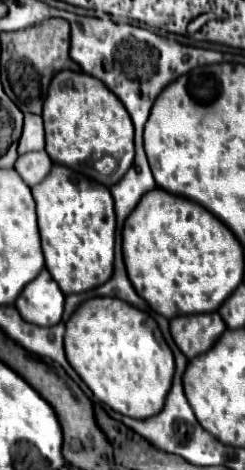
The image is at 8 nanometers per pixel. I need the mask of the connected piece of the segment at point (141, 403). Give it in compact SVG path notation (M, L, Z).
M95 297L85 301L65 327L67 361L101 403L133 419L149 419L163 409L175 359L151 315L121 299Z

